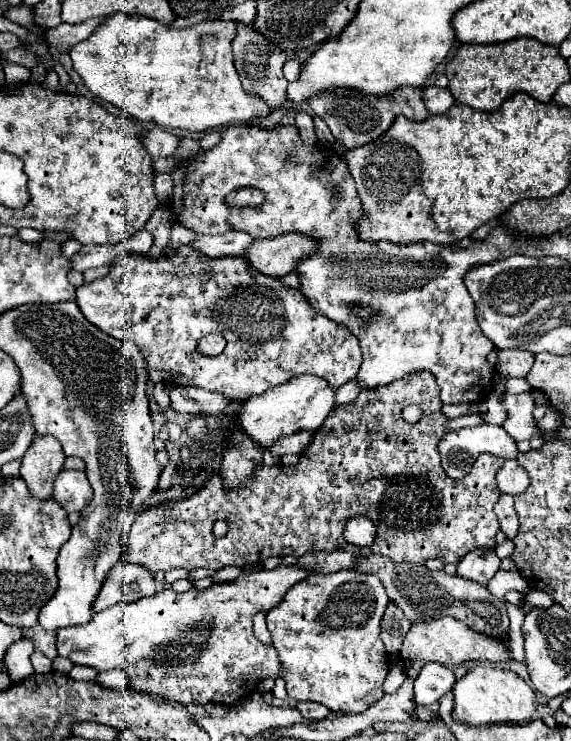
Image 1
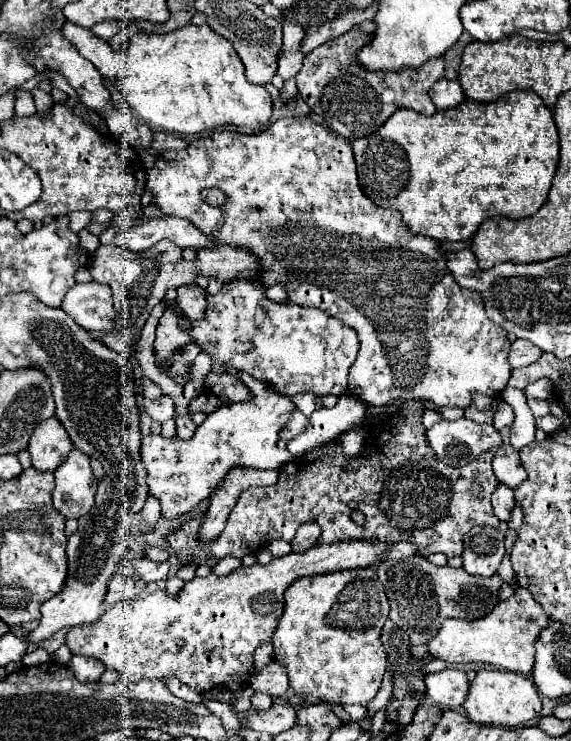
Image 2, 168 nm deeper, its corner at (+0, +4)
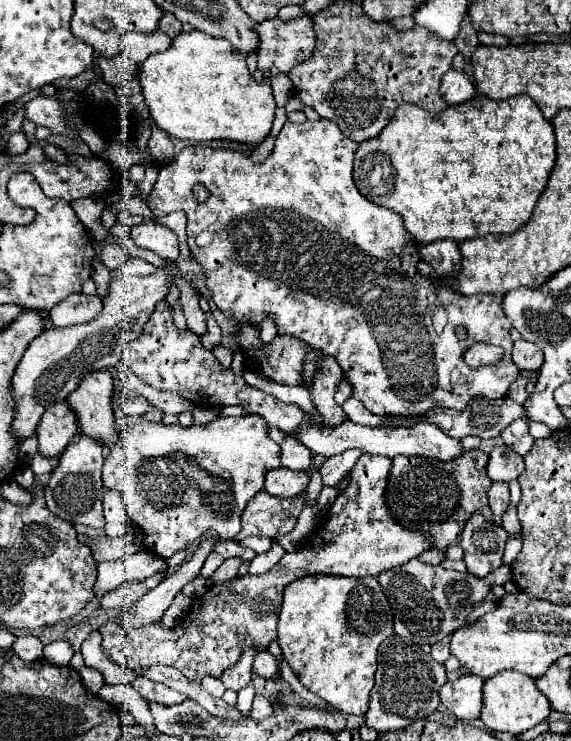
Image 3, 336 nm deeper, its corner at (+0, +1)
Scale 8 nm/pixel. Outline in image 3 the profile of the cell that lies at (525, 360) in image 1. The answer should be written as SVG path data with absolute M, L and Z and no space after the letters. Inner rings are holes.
M526 339L514 341L512 359L518 365L518 369L540 369L542 363L544 363L544 355L538 349L538 345L534 345Z

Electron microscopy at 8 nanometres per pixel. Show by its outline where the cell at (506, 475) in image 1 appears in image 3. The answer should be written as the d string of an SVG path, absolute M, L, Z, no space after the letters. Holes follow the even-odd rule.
M500 445L490 451L490 461L488 461L488 477L492 481L502 481L510 483L518 479L524 471L524 459L522 455L514 453L510 447Z

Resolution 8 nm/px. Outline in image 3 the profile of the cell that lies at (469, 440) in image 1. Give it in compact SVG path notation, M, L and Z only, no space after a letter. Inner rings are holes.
M346 419L342 425L336 427L314 427L314 425L300 425L298 427L298 439L314 453L314 455L340 455L348 449L360 449L368 455L384 455L384 457L396 457L396 455L422 455L422 457L432 457L438 461L454 461L464 453L464 447L460 439L448 437L438 425L434 423L418 423L414 427L364 427L356 425L350 419Z

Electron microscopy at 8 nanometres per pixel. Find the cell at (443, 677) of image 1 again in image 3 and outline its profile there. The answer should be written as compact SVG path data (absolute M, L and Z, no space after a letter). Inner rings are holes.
M462 675L456 681L446 681L440 691L440 703L462 721L478 719L482 707L482 683L484 679L478 675Z

